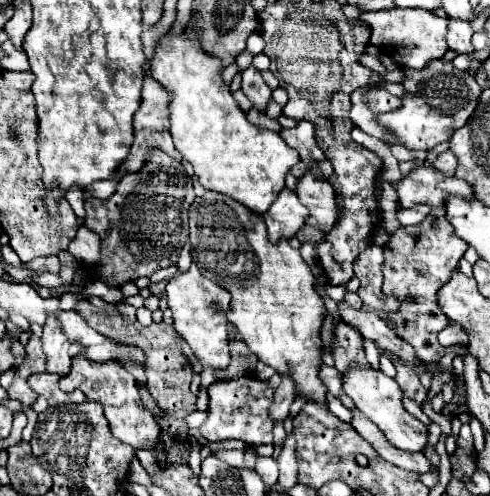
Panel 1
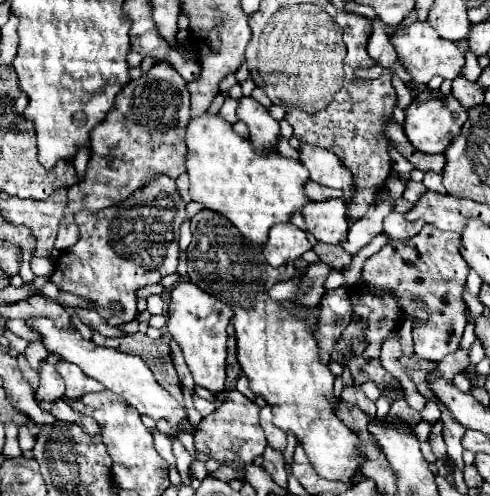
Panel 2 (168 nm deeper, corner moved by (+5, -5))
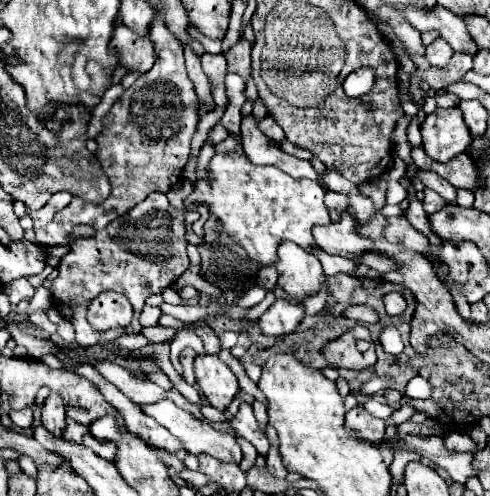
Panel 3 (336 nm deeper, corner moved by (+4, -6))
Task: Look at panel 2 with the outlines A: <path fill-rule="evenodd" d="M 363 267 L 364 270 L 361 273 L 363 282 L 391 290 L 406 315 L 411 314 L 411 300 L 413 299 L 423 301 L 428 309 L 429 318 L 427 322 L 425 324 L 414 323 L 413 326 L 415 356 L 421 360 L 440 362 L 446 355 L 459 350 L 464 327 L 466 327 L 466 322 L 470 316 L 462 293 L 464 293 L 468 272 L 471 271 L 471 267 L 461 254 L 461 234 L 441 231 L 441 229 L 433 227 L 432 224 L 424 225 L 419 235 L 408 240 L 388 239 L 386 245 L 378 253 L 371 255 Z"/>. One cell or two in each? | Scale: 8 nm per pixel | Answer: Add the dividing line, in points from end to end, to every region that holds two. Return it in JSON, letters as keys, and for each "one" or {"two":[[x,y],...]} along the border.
{"A":"one"}

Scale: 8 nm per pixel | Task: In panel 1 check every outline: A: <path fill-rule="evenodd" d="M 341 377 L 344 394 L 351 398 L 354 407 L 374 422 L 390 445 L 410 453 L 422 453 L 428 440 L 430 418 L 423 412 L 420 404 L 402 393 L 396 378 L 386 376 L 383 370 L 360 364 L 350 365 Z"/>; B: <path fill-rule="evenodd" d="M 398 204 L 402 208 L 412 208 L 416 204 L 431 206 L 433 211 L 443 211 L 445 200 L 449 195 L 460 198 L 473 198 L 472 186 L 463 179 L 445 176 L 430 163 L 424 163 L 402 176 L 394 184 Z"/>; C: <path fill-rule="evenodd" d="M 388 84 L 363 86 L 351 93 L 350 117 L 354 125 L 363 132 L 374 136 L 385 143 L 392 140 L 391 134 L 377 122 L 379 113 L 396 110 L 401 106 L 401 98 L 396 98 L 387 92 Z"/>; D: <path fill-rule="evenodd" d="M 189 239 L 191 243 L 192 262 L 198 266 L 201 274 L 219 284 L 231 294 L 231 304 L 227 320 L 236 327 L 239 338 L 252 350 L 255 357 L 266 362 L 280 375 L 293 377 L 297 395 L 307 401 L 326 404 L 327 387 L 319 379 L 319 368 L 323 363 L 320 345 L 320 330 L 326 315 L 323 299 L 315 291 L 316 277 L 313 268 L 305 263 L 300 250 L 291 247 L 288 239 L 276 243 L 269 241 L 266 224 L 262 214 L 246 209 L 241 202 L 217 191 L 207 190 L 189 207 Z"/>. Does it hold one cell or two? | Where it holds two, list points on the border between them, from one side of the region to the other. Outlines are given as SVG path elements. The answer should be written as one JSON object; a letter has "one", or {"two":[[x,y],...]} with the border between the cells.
{"A":{"two":[[403,394],[401,402],[404,408],[426,427]]},"B":"one","C":"one","D":"one"}

